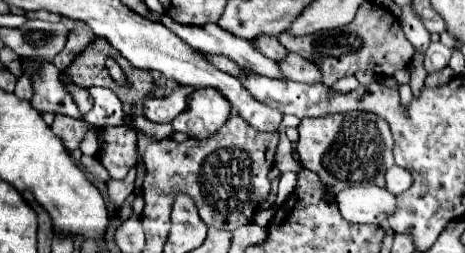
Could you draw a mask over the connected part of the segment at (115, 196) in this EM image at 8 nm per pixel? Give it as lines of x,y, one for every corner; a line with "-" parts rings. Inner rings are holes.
130,168
128,176
124,180
108,180
106,182
108,196
110,196
110,202
112,202
112,206
114,206
116,212
124,204
124,200
132,194
132,190
134,190
134,178
136,178
136,168

